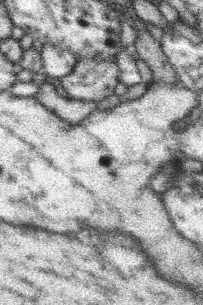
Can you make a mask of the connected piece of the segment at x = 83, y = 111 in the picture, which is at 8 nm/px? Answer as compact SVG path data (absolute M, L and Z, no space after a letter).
M44 82L40 85L36 98L51 112L69 123L69 126L78 125L88 114L91 114L97 106L97 102L89 102L70 97L60 97L55 86Z

